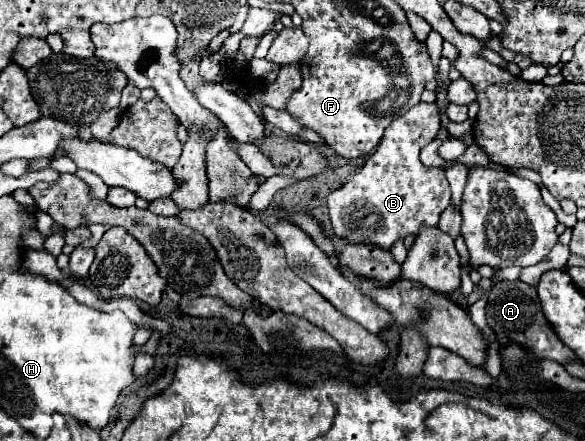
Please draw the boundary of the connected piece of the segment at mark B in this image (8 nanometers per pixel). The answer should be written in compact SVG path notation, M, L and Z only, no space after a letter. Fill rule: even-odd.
M419 102L407 114L399 116L385 130L379 148L369 156L365 166L351 182L329 194L329 216L339 236L349 242L371 242L389 250L395 240L417 234L421 224L435 226L441 212L449 206L451 190L445 172L427 168L419 160L419 152L439 132L441 118L437 104Z

